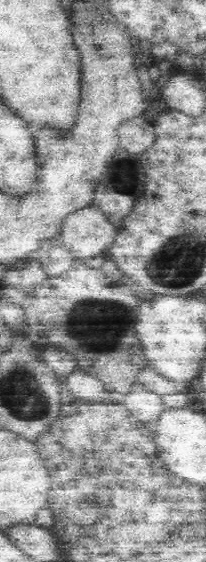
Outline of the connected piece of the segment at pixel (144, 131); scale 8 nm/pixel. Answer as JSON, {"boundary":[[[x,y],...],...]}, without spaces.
{"boundary":[[[149,115],[127,118],[117,129],[121,148],[128,150],[131,154],[142,153],[155,141]]]}

